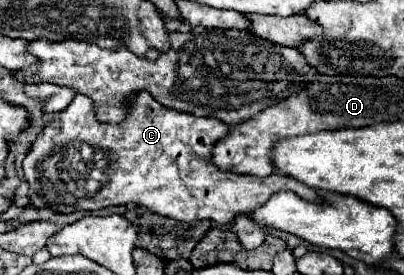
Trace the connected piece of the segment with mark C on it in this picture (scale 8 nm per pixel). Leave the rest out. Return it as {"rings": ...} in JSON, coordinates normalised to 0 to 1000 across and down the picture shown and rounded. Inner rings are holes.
{"rings":[[[359,327],[329,345],[322,375],[319,418],[309,440],[285,451],[240,447],[240,418],[230,418],[230,360],[215,360],[215,345],[191,345],[161,404],[151,404],[126,447],[111,455],[106,484],[87,505],[72,564],[57,585],[82,753],[92,760],[126,753],[146,775],[181,775],[200,760],[230,767],[230,760],[255,760],[265,745],[339,738],[438,804],[522,796],[547,818],[572,818],[587,782],[597,775],[621,782],[686,695],[725,695],[760,731],[795,724],[785,687],[700,629],[671,629],[666,644],[641,651],[616,636],[557,629],[537,615],[522,585],[527,535],[537,527],[537,513],[552,505],[552,491],[572,476],[572,462],[562,447],[547,447],[547,433],[488,425],[413,396],[394,382]],[[210,527],[220,535],[215,556],[200,549]]]}

